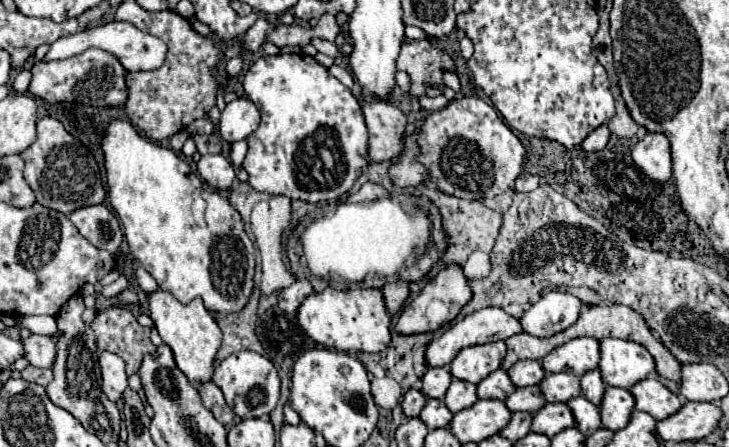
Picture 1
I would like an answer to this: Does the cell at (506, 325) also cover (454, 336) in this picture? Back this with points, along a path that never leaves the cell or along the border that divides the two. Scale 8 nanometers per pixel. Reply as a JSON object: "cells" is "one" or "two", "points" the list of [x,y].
{"cells":"one","points":[[470,328]]}

